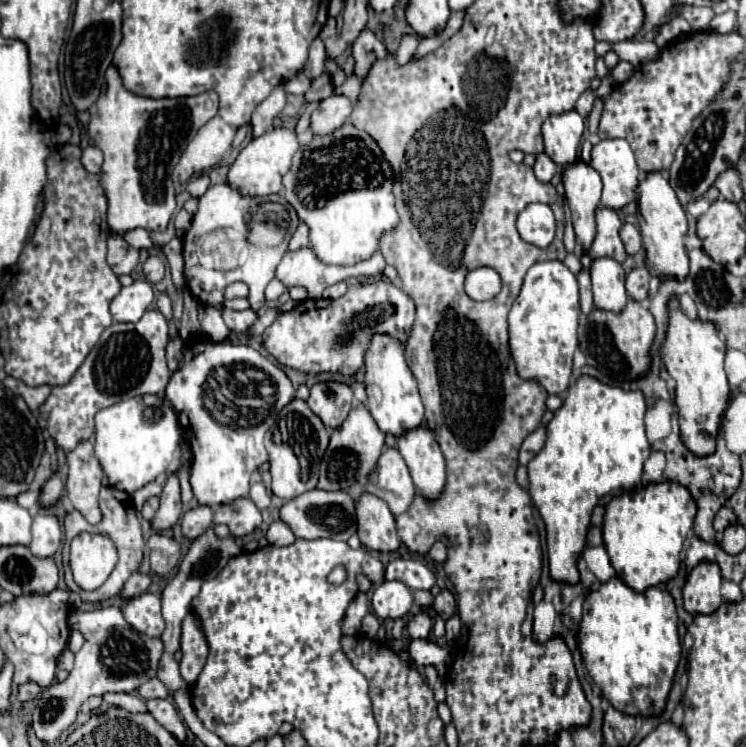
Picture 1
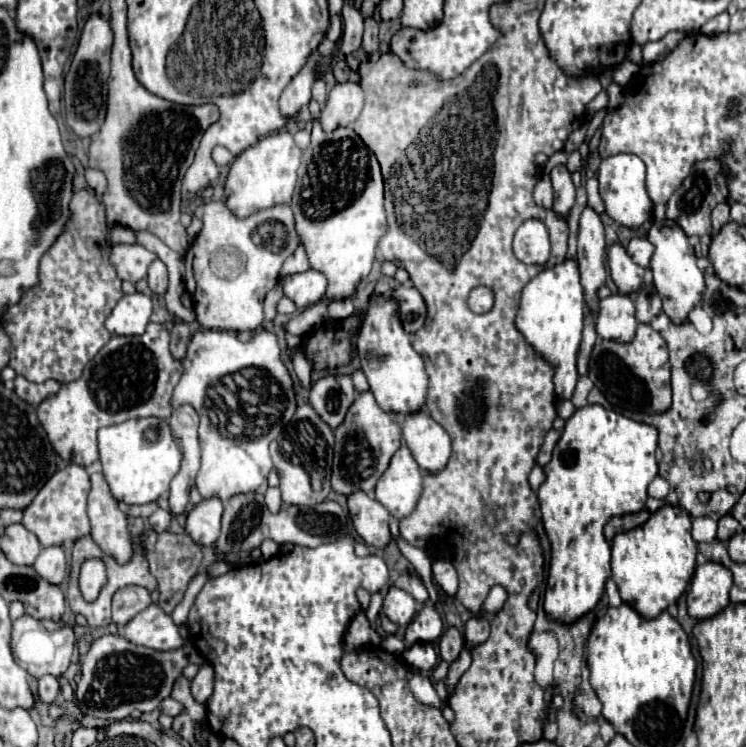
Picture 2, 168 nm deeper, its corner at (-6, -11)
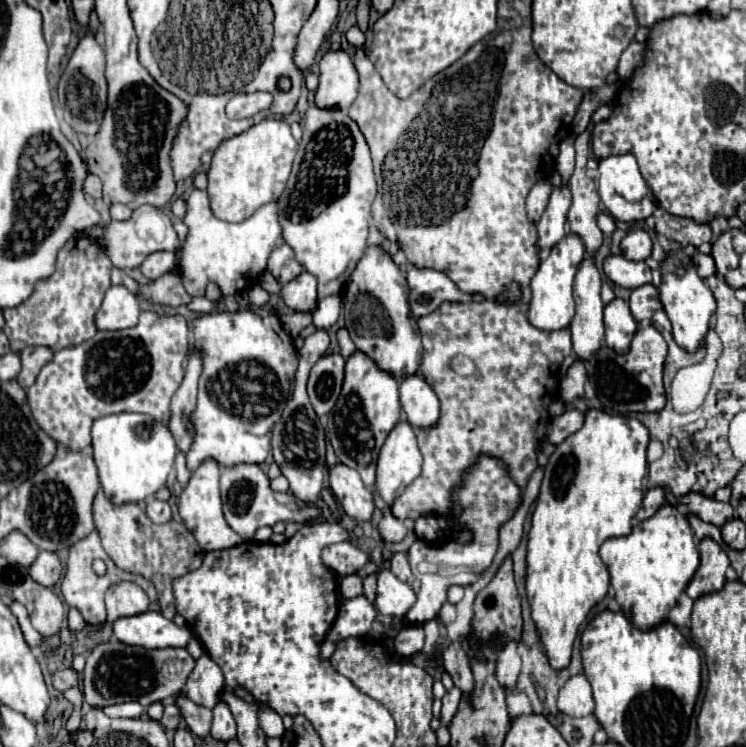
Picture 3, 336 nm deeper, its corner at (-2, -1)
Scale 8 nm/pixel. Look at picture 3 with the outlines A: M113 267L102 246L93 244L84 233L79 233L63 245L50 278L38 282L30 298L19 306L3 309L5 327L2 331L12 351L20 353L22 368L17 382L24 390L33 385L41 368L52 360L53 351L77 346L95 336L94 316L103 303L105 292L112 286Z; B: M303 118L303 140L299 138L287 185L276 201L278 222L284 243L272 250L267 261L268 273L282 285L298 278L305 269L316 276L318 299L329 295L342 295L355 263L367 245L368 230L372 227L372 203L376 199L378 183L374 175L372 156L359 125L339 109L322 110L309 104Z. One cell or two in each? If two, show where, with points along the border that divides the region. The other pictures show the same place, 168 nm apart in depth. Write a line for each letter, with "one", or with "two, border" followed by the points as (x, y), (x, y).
A: two, border (52, 351), (46, 345), (26, 345), (20, 352)
B: two, border (284, 243), (291, 248), (294, 257), (304, 268)

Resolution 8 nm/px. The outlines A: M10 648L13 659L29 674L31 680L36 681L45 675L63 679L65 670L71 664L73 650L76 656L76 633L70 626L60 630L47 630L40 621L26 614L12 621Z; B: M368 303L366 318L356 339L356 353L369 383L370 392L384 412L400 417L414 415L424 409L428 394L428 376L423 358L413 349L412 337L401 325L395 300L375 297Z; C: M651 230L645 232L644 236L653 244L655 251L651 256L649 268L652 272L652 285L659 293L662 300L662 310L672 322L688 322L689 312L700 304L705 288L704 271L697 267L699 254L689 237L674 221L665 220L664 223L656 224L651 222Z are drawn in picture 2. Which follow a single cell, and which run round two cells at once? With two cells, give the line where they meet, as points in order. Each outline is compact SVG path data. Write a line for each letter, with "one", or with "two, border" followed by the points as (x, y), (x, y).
A: one
B: one
C: one

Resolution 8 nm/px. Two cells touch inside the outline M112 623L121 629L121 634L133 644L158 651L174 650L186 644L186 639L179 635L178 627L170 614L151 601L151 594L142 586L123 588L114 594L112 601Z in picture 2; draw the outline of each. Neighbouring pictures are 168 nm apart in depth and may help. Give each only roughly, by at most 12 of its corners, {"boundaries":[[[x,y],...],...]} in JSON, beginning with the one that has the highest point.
{"boundaries":[[[149,590],[117,591],[112,623],[124,627],[151,603]],[[151,603],[120,628],[158,651],[186,644],[170,614]]]}

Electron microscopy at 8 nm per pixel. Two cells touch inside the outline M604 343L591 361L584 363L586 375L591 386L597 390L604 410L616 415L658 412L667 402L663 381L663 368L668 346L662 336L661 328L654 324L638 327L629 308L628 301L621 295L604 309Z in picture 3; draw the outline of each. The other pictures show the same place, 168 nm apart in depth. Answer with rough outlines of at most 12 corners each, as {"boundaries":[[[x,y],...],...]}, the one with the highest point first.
{"boundaries":[[[621,295],[604,309],[604,345],[630,349],[638,329]],[[638,327],[630,349],[602,344],[584,363],[604,410],[658,412],[667,402],[661,328]]]}

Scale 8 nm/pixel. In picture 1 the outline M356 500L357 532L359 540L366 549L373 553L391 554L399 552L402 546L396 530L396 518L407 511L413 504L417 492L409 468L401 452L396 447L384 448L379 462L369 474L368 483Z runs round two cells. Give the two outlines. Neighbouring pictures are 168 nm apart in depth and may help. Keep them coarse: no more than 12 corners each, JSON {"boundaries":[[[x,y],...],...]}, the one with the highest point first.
{"boundaries":[[[396,447],[384,448],[362,491],[396,518],[418,494]],[[361,491],[359,540],[373,553],[402,546],[385,501]]]}

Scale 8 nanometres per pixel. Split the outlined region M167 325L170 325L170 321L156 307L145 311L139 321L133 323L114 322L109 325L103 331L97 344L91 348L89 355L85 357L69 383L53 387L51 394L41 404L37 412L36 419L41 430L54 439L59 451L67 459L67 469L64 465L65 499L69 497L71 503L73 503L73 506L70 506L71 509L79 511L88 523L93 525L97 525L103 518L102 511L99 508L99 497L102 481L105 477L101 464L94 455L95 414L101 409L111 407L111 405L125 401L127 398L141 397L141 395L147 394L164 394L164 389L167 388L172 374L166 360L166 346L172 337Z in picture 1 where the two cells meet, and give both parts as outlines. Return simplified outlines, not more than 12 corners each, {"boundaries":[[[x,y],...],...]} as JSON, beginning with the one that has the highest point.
{"boundaries":[[[170,321],[112,323],[36,419],[63,455],[101,409],[164,394]],[[93,440],[64,458],[65,499],[88,523],[103,518],[105,476]]]}

